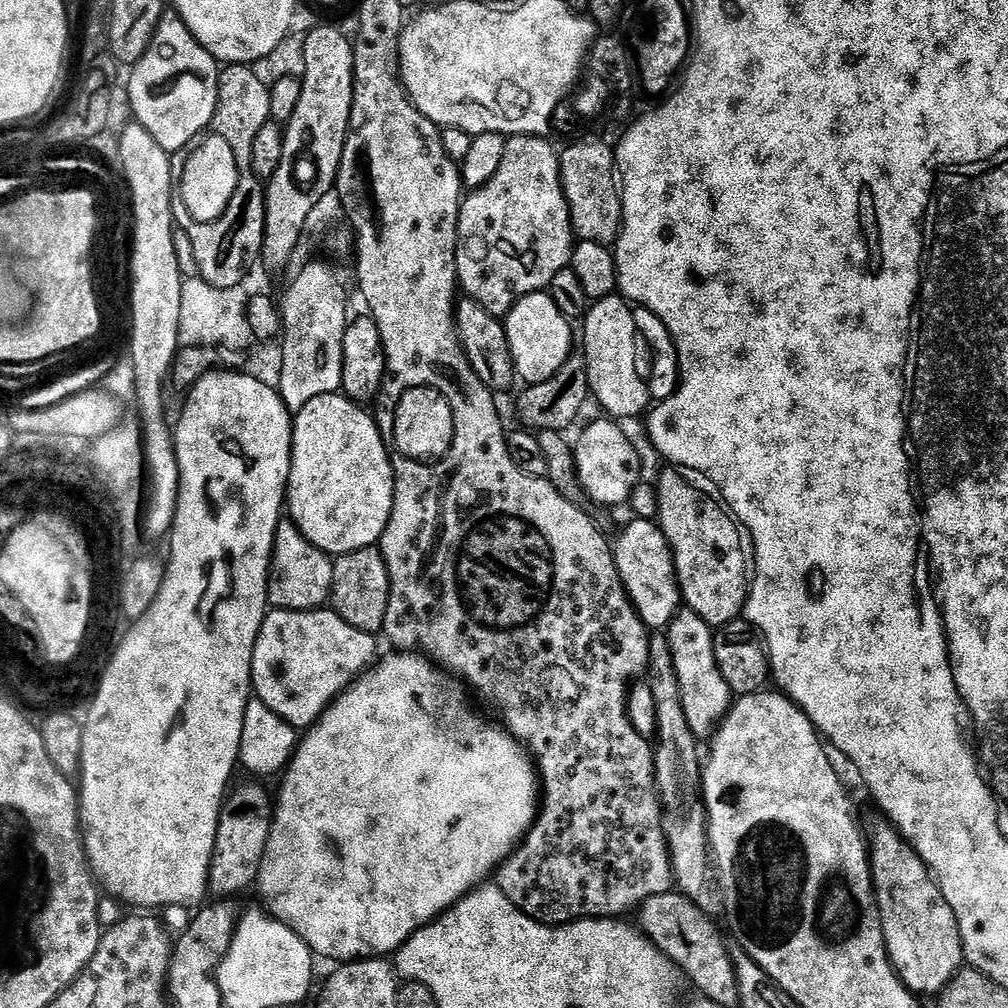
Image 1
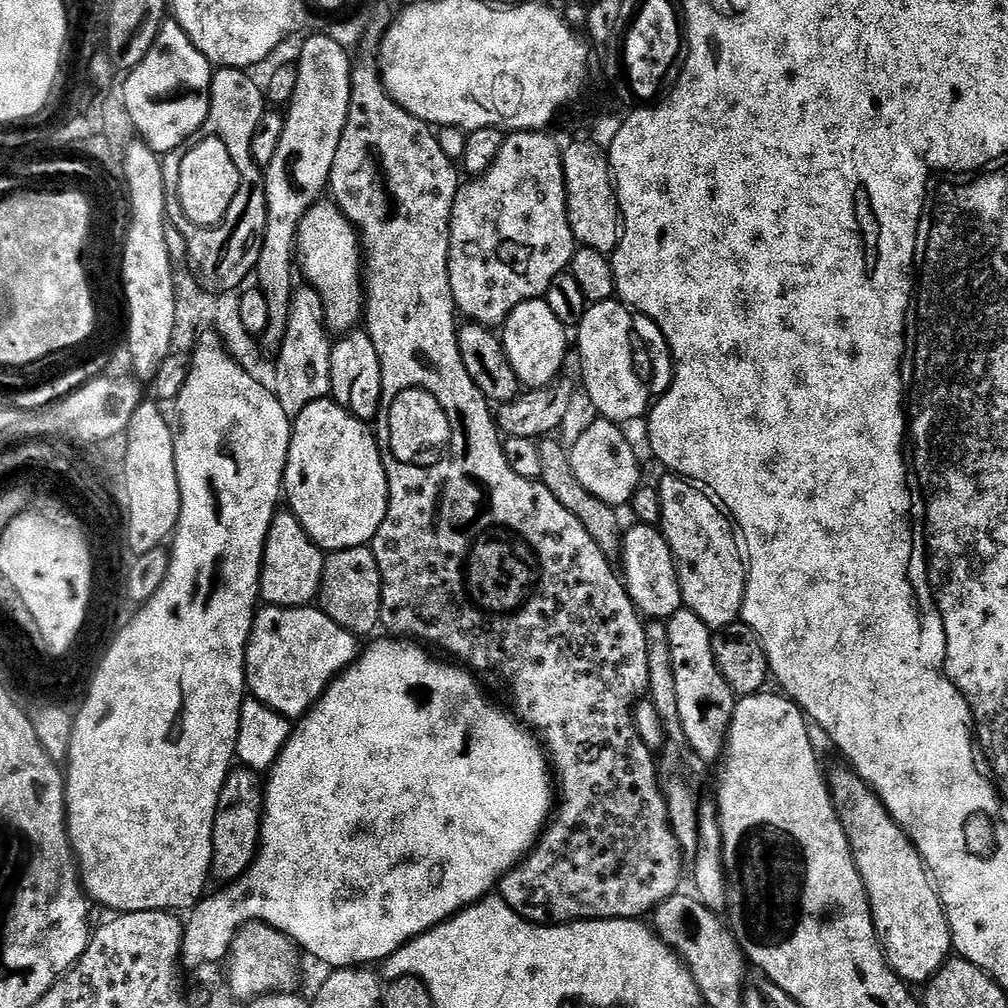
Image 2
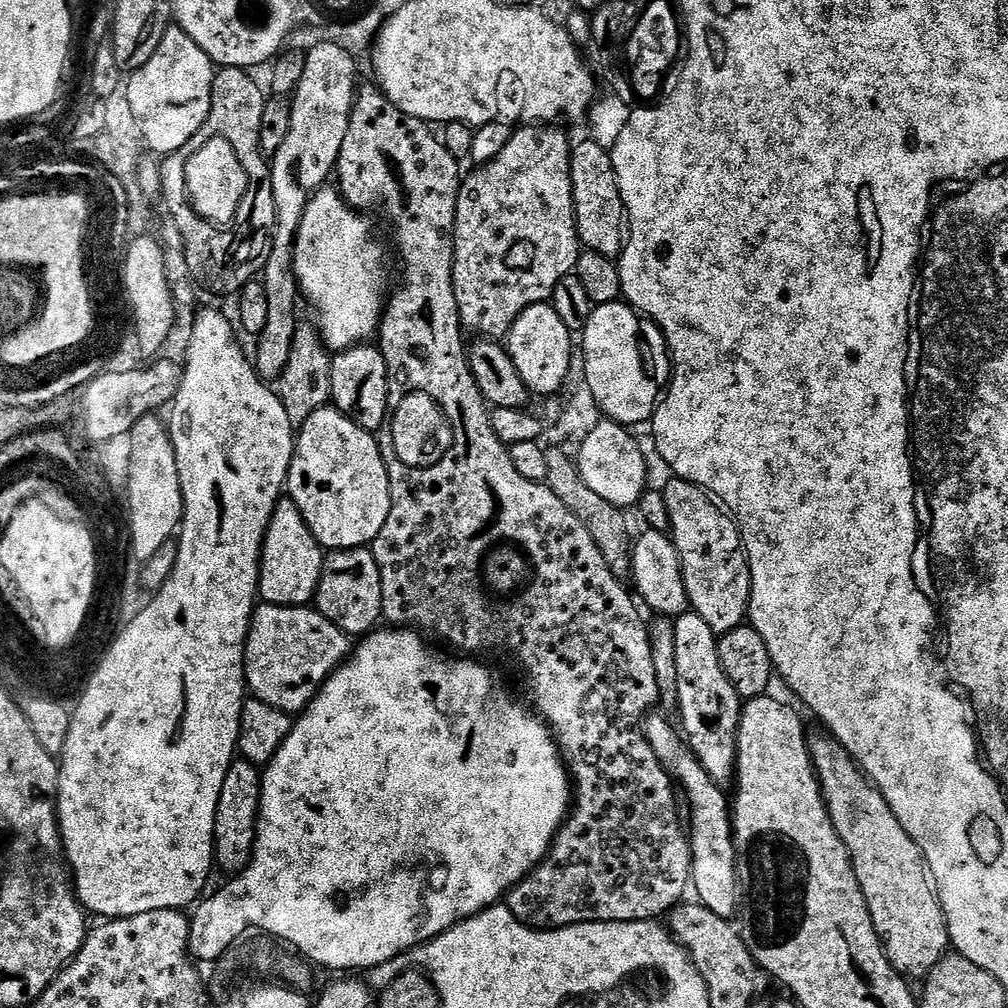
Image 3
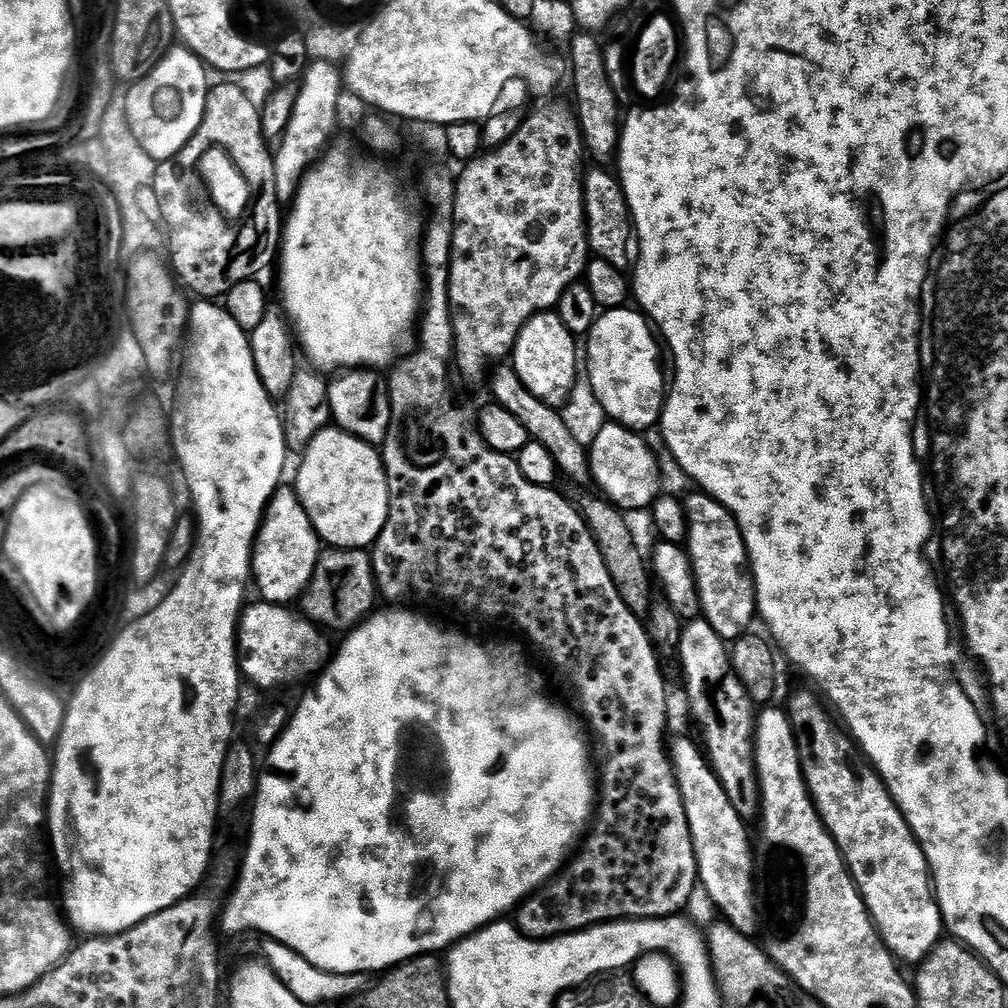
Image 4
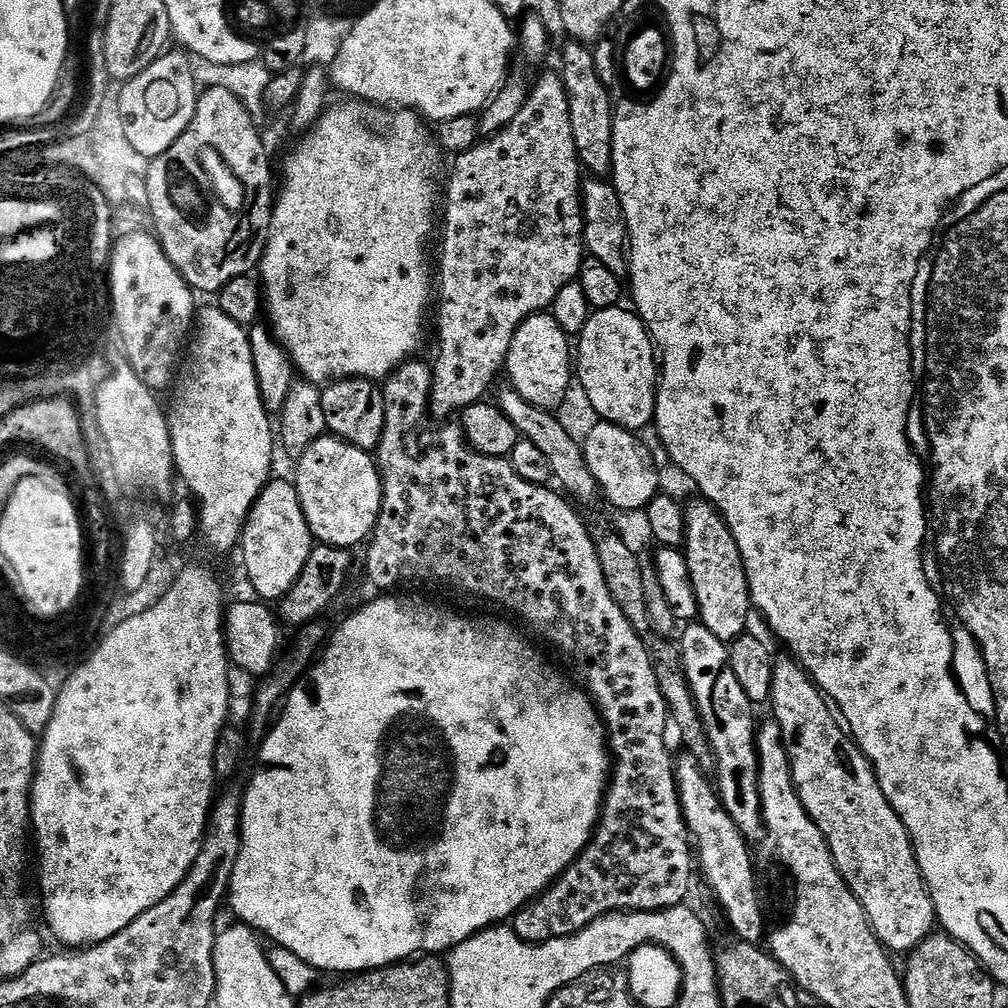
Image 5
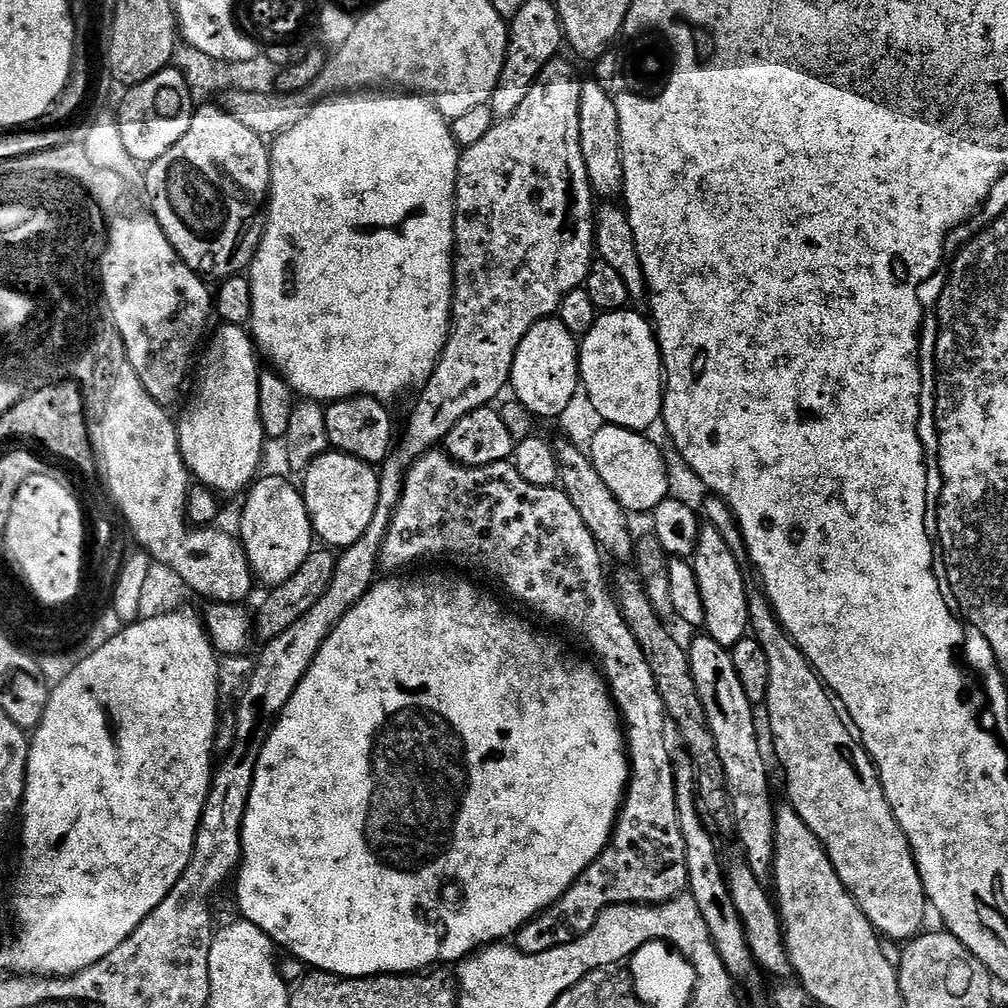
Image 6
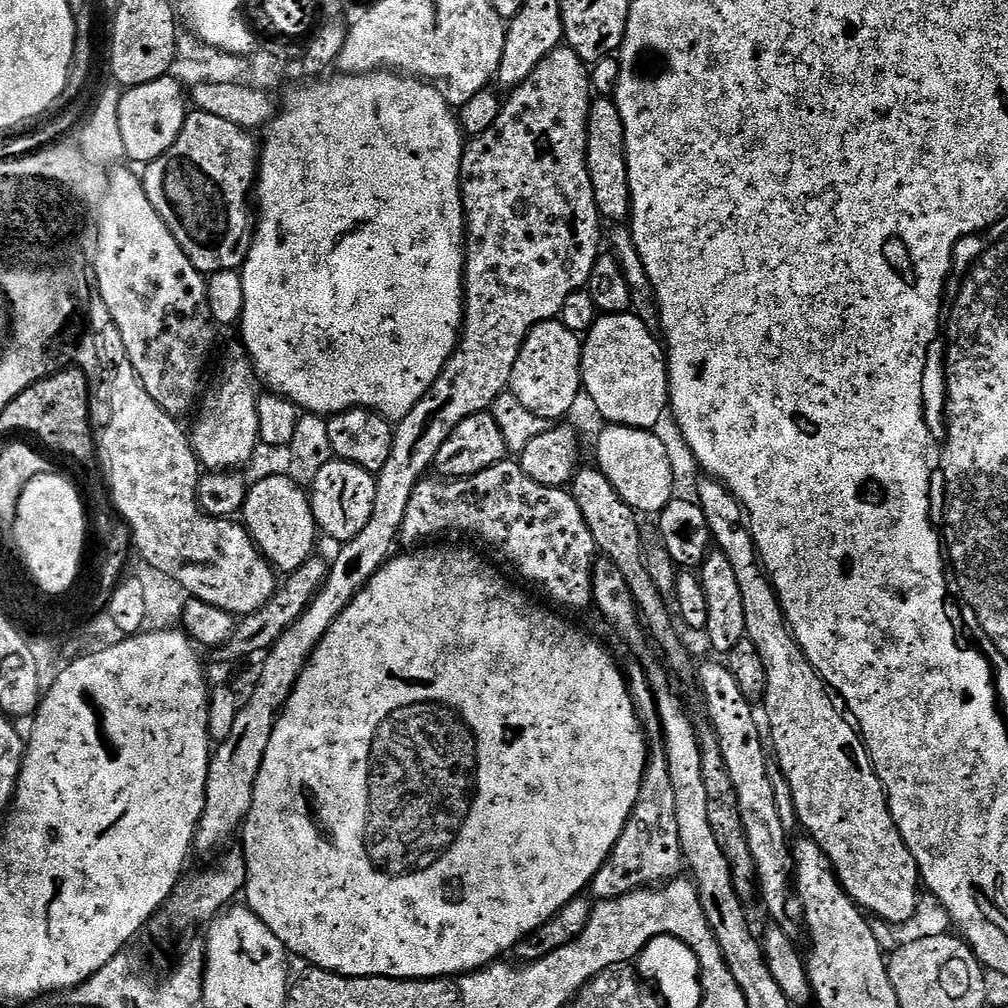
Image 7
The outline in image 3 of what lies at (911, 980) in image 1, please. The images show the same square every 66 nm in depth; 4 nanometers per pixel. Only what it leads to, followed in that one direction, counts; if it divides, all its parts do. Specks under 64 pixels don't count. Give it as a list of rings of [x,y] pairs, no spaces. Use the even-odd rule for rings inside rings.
[[[823,735],[814,742],[812,740],[810,744],[812,770],[820,783],[820,794],[824,798],[825,807],[828,808],[828,816],[832,820],[834,830],[840,835],[840,840],[847,846],[848,854],[852,857],[852,869],[860,883],[860,893],[864,896],[884,954],[889,964],[901,974],[927,973],[941,956],[949,951],[950,941],[948,928],[944,925],[944,912],[936,898],[924,855],[920,853],[919,846],[910,838],[910,834],[906,834],[882,793],[876,791],[868,777],[860,771],[852,755],[841,744],[837,744],[831,735]]]

